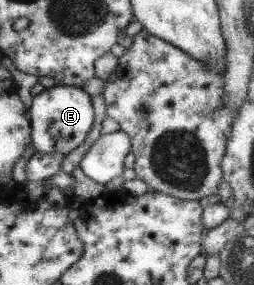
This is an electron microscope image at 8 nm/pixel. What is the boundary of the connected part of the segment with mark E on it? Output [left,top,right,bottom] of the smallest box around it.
[29,86,93,155]

